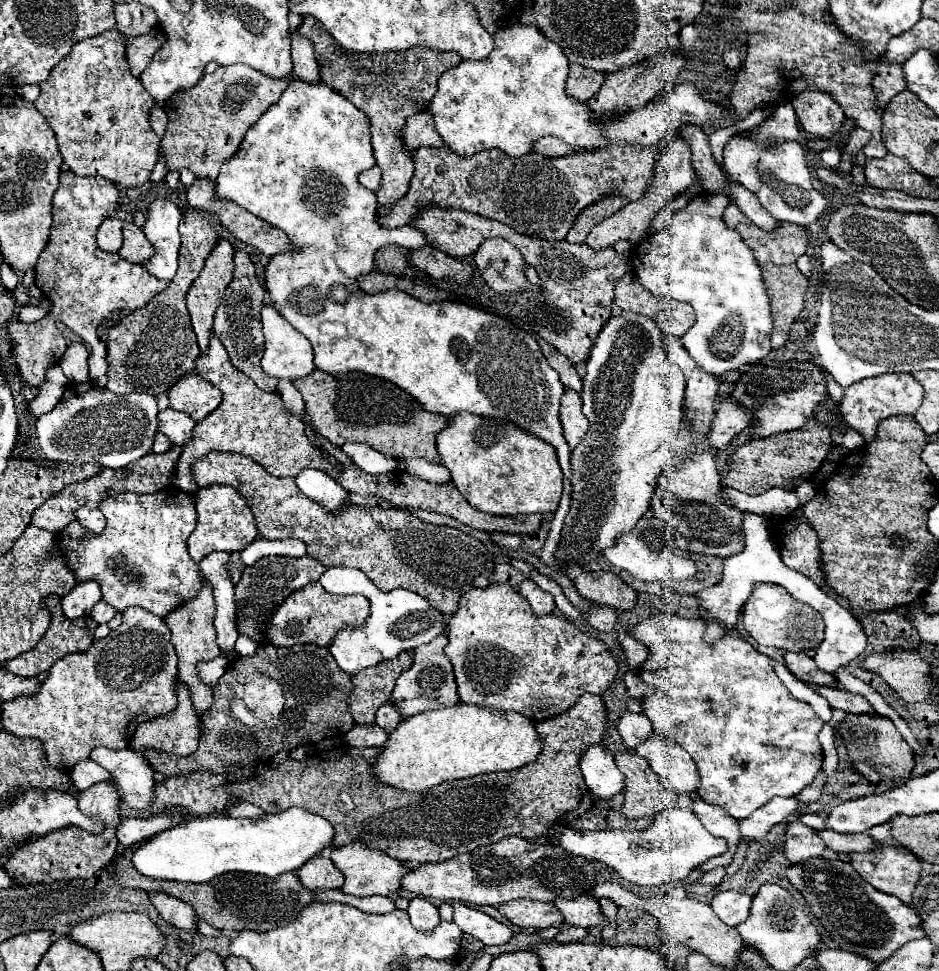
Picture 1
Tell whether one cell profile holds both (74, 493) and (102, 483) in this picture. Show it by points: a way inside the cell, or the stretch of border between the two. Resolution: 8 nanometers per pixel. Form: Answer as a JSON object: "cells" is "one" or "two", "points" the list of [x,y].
{"cells":"one","points":[[88,491]]}

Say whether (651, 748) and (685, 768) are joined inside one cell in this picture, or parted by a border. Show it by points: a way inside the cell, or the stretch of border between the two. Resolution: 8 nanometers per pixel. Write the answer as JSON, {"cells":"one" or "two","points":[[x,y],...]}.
{"cells":"one","points":[[666,762]]}

